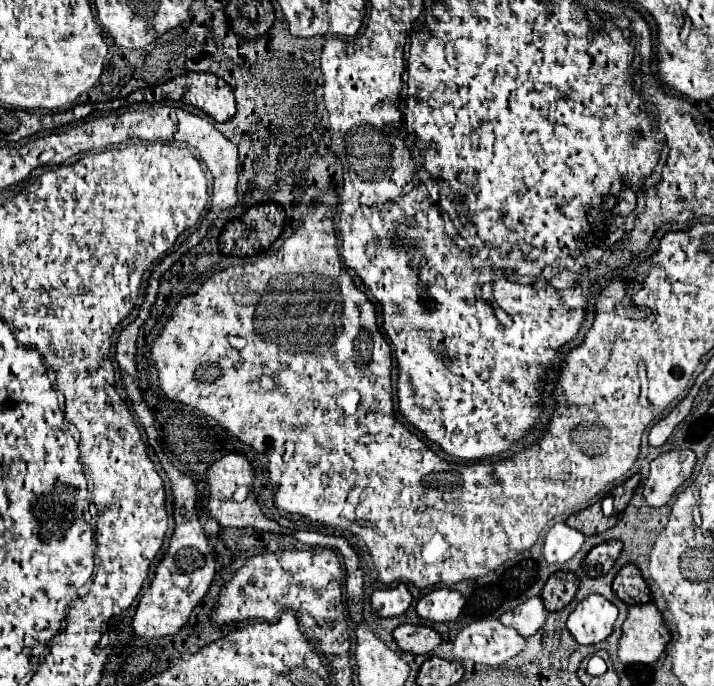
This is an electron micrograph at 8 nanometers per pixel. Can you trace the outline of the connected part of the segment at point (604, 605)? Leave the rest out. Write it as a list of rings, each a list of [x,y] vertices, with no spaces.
[[[591,594],[577,604],[567,618],[567,630],[581,646],[605,640],[617,620],[617,606],[599,594]]]

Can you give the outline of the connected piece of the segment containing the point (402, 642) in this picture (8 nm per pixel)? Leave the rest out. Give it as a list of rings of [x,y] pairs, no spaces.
[[[401,624],[395,628],[393,638],[397,646],[409,654],[429,654],[441,642],[441,634],[437,634],[433,628],[411,624]]]

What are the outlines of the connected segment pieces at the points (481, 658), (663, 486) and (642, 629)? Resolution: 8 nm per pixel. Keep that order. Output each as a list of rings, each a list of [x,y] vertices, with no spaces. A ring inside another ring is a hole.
[[[477,620],[465,626],[453,640],[453,654],[457,660],[471,660],[487,666],[501,666],[523,648],[525,638],[499,620]]]
[[[671,450],[659,454],[651,462],[651,472],[643,486],[645,502],[653,506],[667,504],[673,492],[691,476],[693,466],[695,454],[691,450]]]
[[[653,604],[629,606],[619,640],[621,664],[653,664],[665,650],[671,634]]]

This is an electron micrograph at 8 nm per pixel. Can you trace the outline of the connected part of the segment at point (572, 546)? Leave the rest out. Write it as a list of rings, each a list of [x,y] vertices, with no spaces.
[[[555,524],[549,528],[545,536],[543,558],[549,564],[563,564],[577,554],[583,542],[585,542],[585,536],[579,530],[569,528],[567,524]]]

